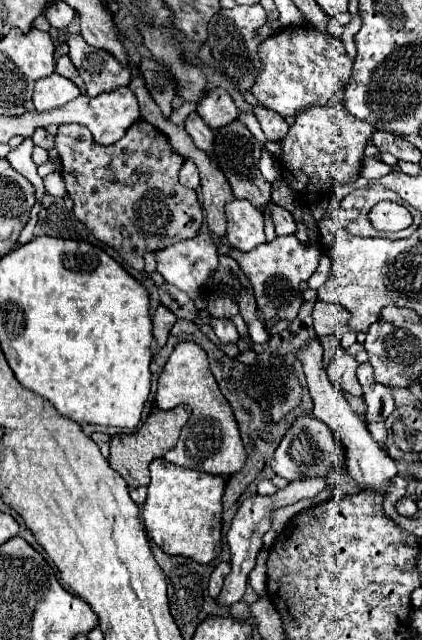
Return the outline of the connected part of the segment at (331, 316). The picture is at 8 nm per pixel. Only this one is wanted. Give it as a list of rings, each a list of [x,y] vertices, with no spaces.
[[[316,301],[314,305],[314,331],[318,335],[332,335],[332,333],[344,333],[346,325],[350,321],[350,313],[344,311],[336,303],[328,301]]]

